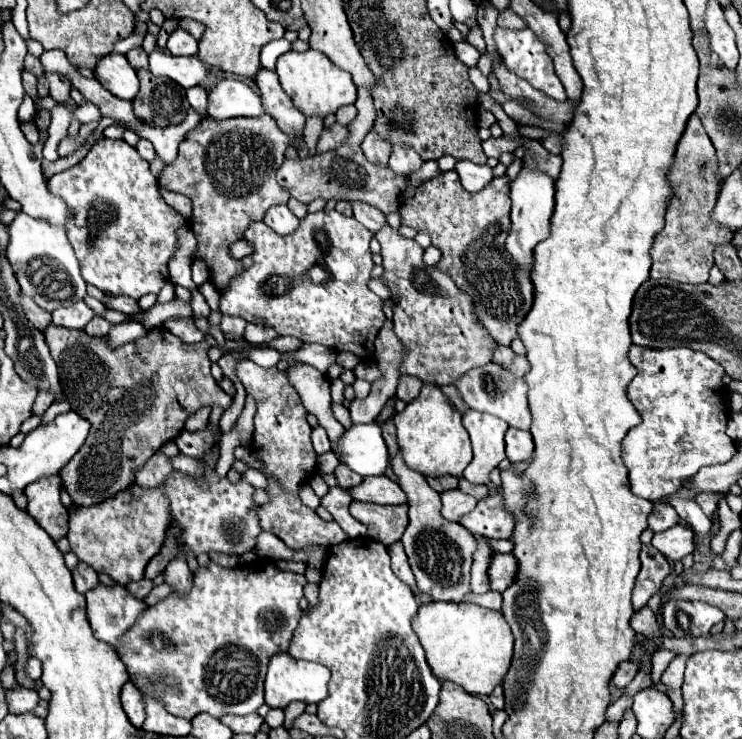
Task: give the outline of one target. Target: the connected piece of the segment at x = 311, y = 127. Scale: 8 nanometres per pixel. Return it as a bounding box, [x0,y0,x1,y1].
[304,117,322,155]

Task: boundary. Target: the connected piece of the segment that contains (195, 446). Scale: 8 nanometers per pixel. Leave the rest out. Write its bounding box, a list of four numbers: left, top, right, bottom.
[174,427,216,457]

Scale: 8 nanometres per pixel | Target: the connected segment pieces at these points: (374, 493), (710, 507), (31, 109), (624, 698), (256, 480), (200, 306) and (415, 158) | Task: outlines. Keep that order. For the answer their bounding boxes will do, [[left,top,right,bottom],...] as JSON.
[[348,477,406,505],[696,493,722,517],[20,95,36,121],[606,695,633,722],[242,469,266,489],[192,291,210,317],[388,145,424,177]]

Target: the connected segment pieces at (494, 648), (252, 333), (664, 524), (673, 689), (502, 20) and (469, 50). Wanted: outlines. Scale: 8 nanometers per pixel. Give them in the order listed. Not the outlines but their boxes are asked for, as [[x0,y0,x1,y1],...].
[[412,603,514,695],[244,323,278,345],[648,503,678,533],[662,655,688,713],[498,9,526,29],[454,41,480,67]]

